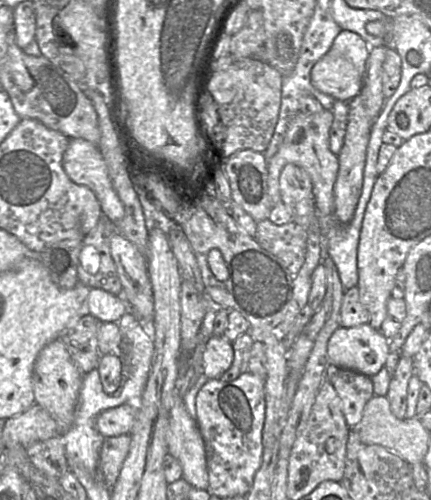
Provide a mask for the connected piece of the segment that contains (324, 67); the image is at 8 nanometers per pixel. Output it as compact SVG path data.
M341 30L330 50L314 65L311 70L311 83L320 92L344 102L351 101L362 88L365 66L370 47L357 33Z

